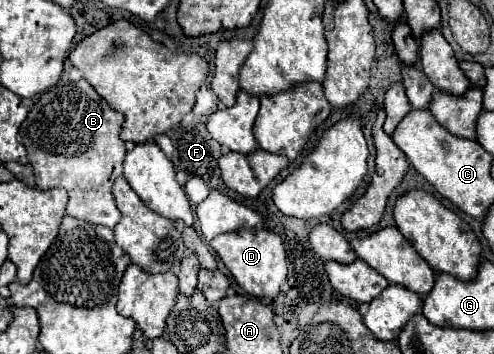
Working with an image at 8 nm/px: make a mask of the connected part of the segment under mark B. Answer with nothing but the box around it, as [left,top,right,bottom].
[20,78,126,228]

